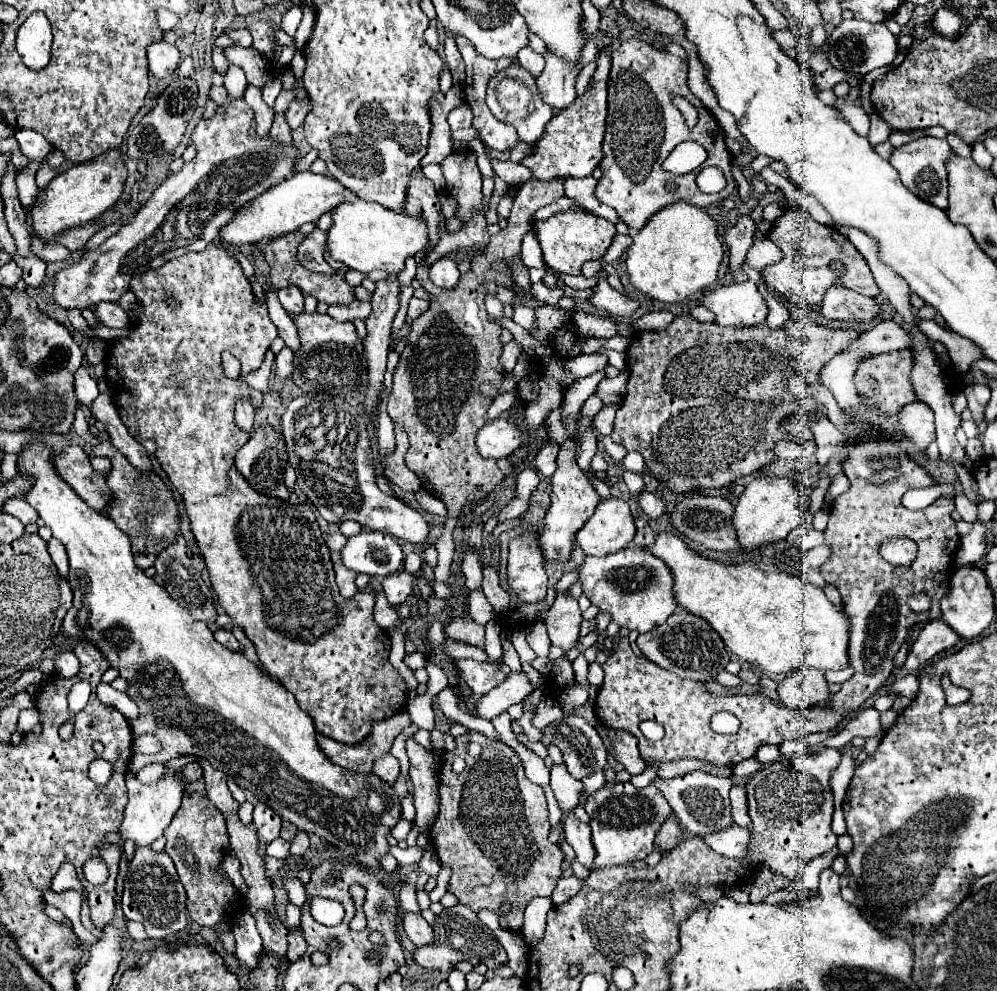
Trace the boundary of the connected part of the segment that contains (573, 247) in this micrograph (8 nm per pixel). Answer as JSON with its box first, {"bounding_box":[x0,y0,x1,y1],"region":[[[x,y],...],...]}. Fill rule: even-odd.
{"bounding_box":[534,209,616,275],"region":[[[582,209],[556,213],[546,221],[536,221],[534,231],[540,241],[546,265],[570,275],[580,275],[582,263],[604,257],[606,249],[610,247],[616,235],[616,229],[610,221]],[[578,235],[592,235],[592,237],[578,237]]]}

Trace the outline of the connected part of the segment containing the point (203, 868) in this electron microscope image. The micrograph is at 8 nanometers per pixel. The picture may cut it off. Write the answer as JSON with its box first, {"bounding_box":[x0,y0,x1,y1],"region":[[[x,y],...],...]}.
{"bounding_box":[164,793,240,954],"region":[[[184,793],[182,807],[176,811],[172,823],[164,831],[164,837],[166,837],[166,853],[172,857],[178,877],[186,889],[186,897],[188,897],[186,909],[190,919],[196,921],[200,927],[214,929],[220,941],[224,943],[224,949],[234,954],[232,929],[218,931],[218,925],[222,923],[224,915],[240,909],[240,893],[222,869],[222,859],[230,851],[224,815],[208,797],[200,793],[192,793],[192,795]]]}

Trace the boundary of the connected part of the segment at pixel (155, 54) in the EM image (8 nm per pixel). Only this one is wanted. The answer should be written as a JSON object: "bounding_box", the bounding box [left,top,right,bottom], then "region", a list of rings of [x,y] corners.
{"bounding_box":[148,39,180,79],"region":[[[160,39],[148,47],[148,69],[154,77],[158,79],[170,77],[178,67],[178,63],[180,63],[180,55],[176,45],[170,45],[164,39]]]}

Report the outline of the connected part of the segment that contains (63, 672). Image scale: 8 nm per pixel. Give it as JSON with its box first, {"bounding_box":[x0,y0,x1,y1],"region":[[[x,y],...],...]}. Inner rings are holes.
{"bounding_box":[54,651,80,677],"region":[[[60,651],[58,657],[54,659],[54,673],[58,677],[74,677],[80,669],[80,663],[72,651]]]}

